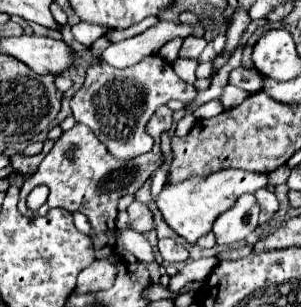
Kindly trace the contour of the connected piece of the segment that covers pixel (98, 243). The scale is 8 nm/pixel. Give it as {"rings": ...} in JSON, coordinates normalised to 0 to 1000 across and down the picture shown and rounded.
{"rings":[[[535,349],[488,401],[482,427],[515,453],[515,472],[495,498],[442,518],[442,524],[389,524],[355,479],[309,440],[309,427],[296,414],[276,407],[249,407],[243,420],[216,427],[196,459],[183,466],[183,479],[150,505],[150,518],[130,531],[123,557],[76,596],[70,609],[70,642],[63,642],[63,687],[90,707],[103,707],[110,694],[90,681],[83,648],[103,629],[110,609],[123,603],[156,603],[163,609],[163,648],[143,674],[130,674],[116,687],[116,700],[156,700],[163,681],[176,674],[209,674],[223,687],[269,687],[296,707],[309,759],[309,798],[316,798],[316,831],[322,844],[349,844],[369,837],[382,818],[375,798],[375,765],[362,765],[382,746],[382,713],[389,713],[389,648],[415,629],[449,629],[495,577],[502,564],[528,544],[535,531],[535,492],[528,492],[528,440],[542,427],[568,420],[568,355],[561,349]]]}

